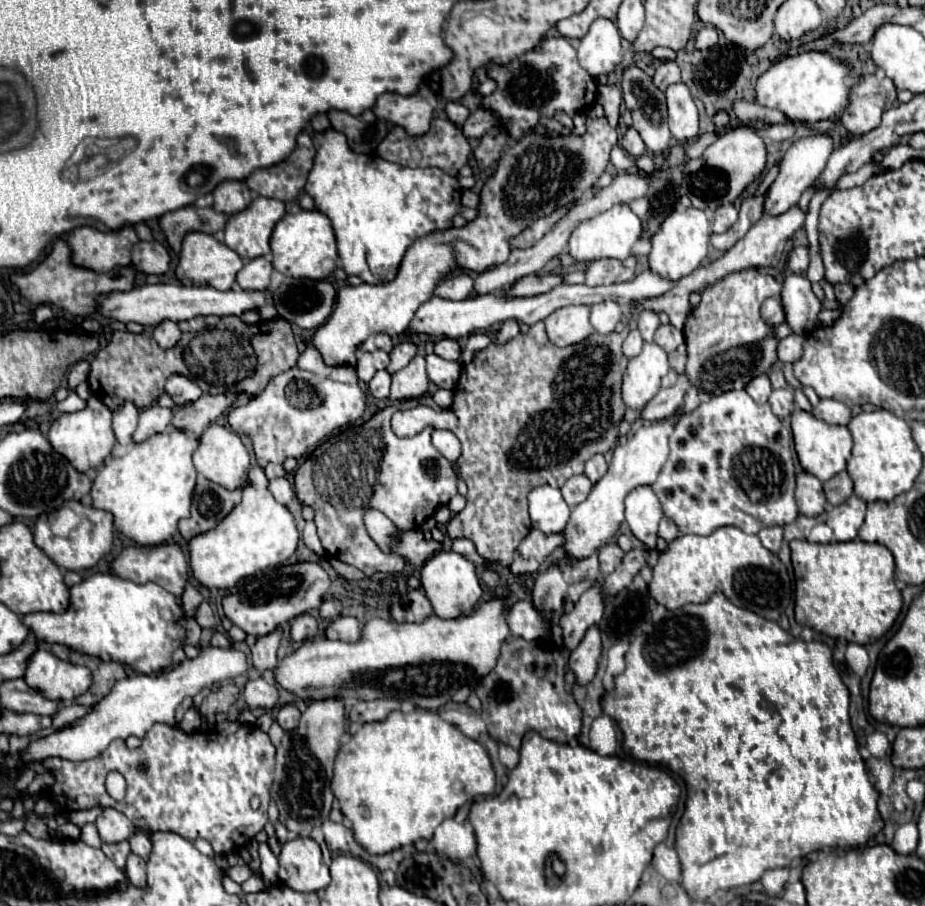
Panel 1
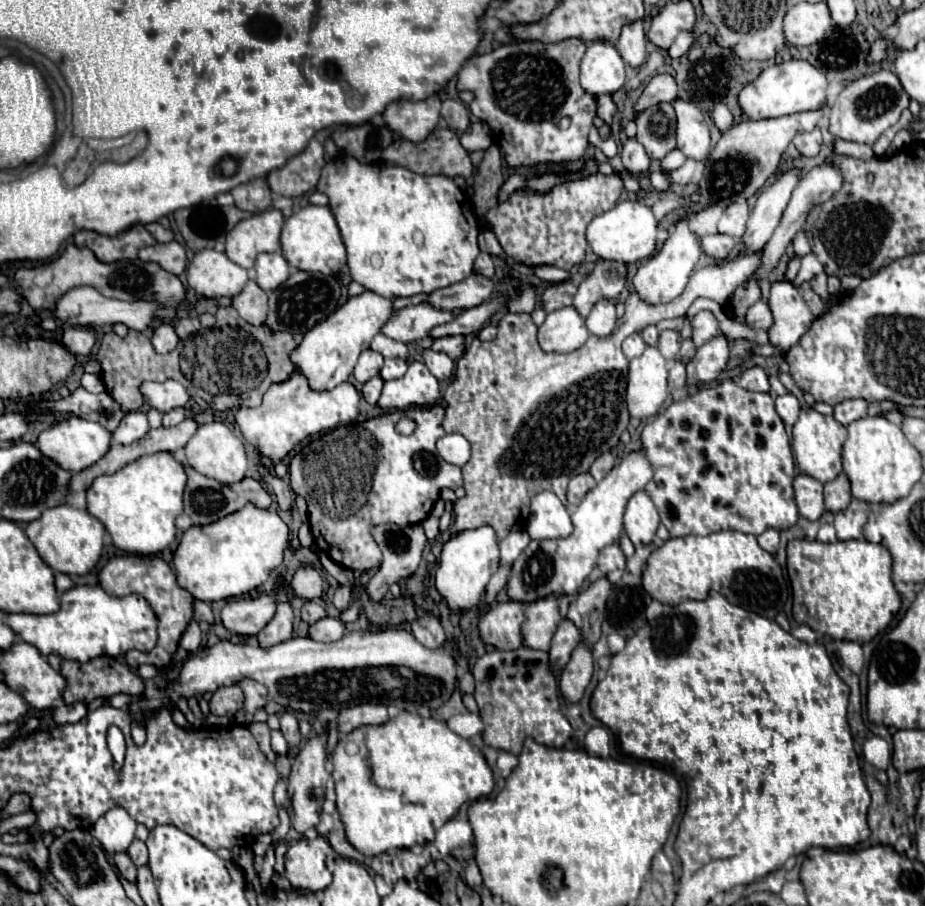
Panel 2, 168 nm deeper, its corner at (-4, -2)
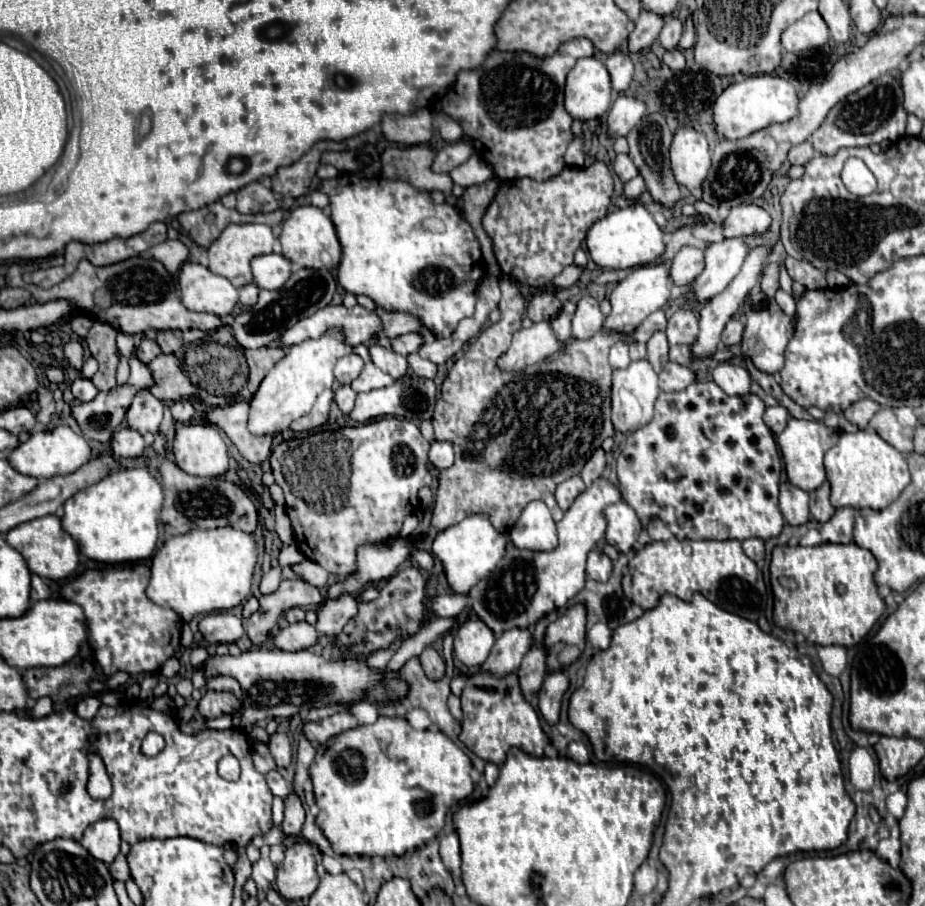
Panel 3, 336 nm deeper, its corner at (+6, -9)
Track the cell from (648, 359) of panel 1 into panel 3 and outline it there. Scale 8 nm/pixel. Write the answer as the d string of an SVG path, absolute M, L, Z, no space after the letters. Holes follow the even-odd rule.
M646 359L632 361L626 369L616 369L612 373L612 425L620 433L636 431L652 421L654 401L660 393L658 375Z

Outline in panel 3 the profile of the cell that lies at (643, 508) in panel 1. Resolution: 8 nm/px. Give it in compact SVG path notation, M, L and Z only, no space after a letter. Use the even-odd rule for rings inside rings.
M618 501L608 505L602 511L608 527L606 527L606 541L610 545L614 545L620 553L628 553L634 543L638 541L638 535L642 531L642 525L634 513L634 509L630 509L630 505L626 505L626 501Z

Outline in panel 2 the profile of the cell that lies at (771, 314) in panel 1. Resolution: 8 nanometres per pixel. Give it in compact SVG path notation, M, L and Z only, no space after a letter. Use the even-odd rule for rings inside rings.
M766 300L756 302L756 306L752 306L748 310L746 324L750 324L752 328L764 328L764 330L768 330L774 324L774 316L772 316L772 310Z

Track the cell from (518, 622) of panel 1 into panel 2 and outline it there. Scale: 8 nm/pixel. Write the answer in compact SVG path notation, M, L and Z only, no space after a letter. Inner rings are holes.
M500 602L482 618L480 636L484 642L500 650L516 650L522 646L522 622L524 604L522 602Z

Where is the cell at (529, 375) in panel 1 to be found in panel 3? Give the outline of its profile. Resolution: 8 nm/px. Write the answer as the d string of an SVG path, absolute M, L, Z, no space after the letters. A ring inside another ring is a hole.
M498 279L498 285L502 291L502 319L482 331L474 339L474 343L470 343L464 355L454 363L446 381L442 383L440 399L434 407L434 437L438 441L450 441L456 451L454 465L450 469L442 469L438 475L440 485L432 517L432 525L438 531L460 523L464 517L474 513L490 513L490 519L494 521L496 529L510 531L510 527L518 521L522 509L536 499L548 505L554 521L560 521L564 513L554 501L556 485L578 475L584 463L602 445L602 441L614 435L610 421L612 367L608 365L608 349L610 345L620 341L622 335L598 331L594 337L584 341L570 339L564 343L564 349L552 353L550 357L538 361L532 367L526 367L516 373L500 371L496 367L496 359L508 349L508 333L514 333L522 327L526 297L510 279Z

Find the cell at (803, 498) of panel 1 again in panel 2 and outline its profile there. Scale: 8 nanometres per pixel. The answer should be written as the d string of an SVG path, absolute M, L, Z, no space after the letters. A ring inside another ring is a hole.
M806 474L796 476L794 480L794 494L796 494L796 504L800 516L808 520L818 520L826 506L824 506L824 494L822 494L822 484Z

